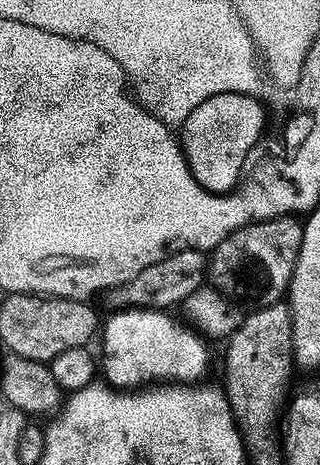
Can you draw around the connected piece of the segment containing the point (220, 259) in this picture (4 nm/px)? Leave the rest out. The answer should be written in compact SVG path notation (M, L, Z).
M298 216L270 217L268 221L256 221L254 225L246 225L233 231L216 249L209 253L209 281L225 297L236 303L255 302L258 308L267 308L282 302L291 288L291 276L301 251L304 222Z

